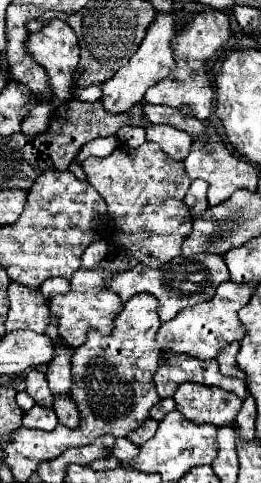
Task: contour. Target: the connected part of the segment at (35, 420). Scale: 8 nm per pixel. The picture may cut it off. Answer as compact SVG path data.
M34 405L30 411L24 413L24 427L28 429L44 429L52 431L58 425L58 417L54 415L54 409L46 409L40 405Z

